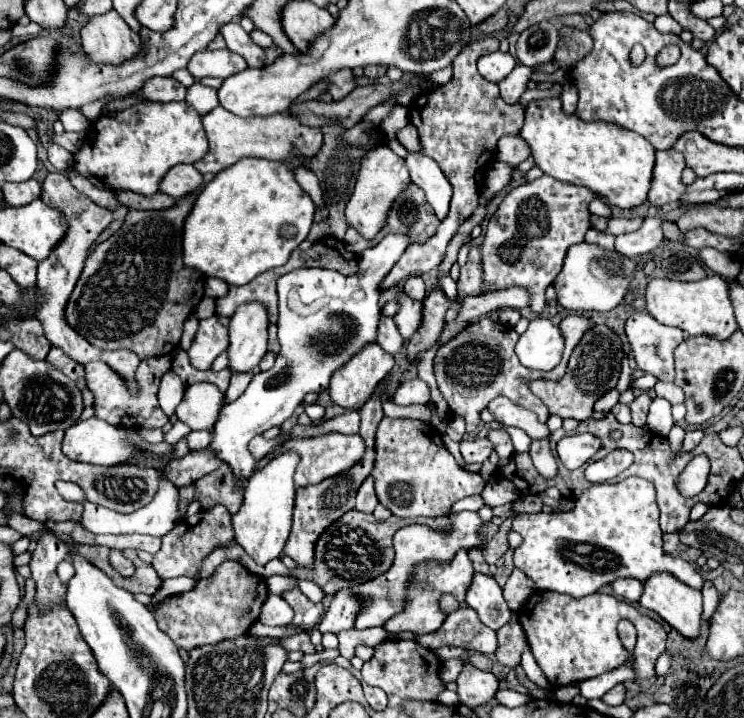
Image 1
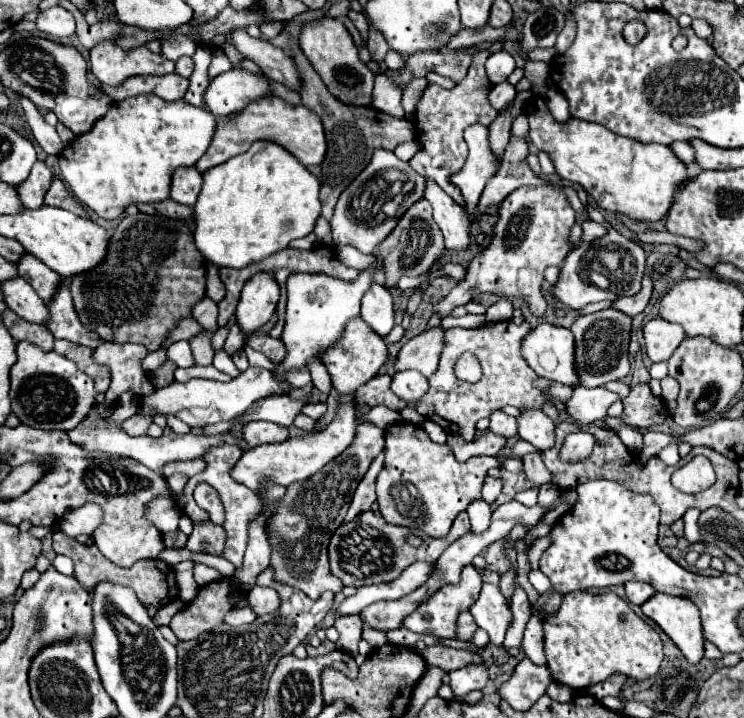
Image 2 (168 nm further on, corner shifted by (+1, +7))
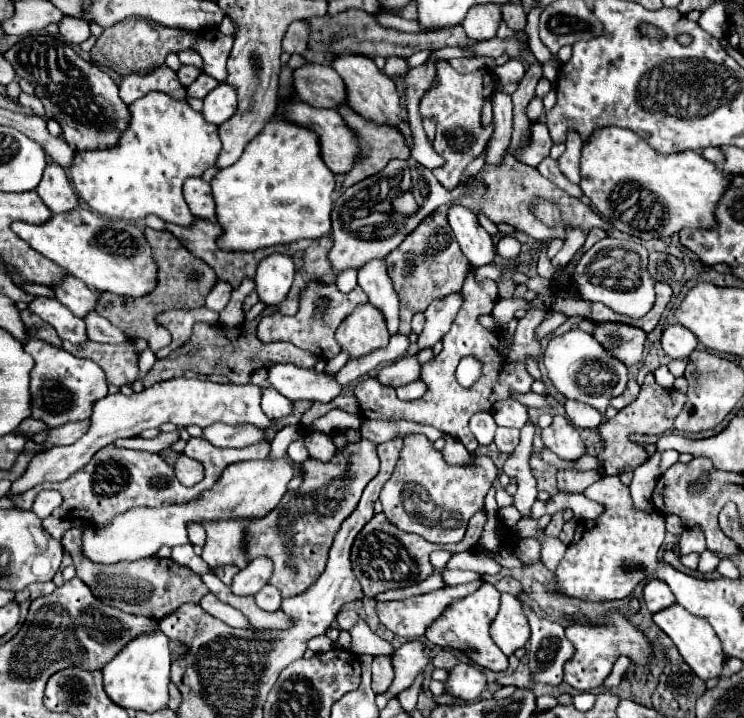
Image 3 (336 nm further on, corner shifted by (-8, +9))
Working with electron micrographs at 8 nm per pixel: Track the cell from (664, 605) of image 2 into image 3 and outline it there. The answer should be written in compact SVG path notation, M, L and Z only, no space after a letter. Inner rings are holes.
M673 604L673 608L665 608L665 612L653 614L653 622L673 640L673 644L677 646L681 658L691 666L691 670L703 682L721 676L727 656L723 654L721 642L717 640L717 634L713 632L713 628L711 628L711 624L707 620L701 620L701 618L685 612L685 608L681 608L679 604Z

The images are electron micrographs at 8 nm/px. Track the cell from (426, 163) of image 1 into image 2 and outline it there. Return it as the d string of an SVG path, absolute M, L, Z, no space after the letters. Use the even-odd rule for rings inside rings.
M426 180L424 198L434 208L434 220L444 234L448 250L464 250L470 244L470 222L460 208L434 180Z

